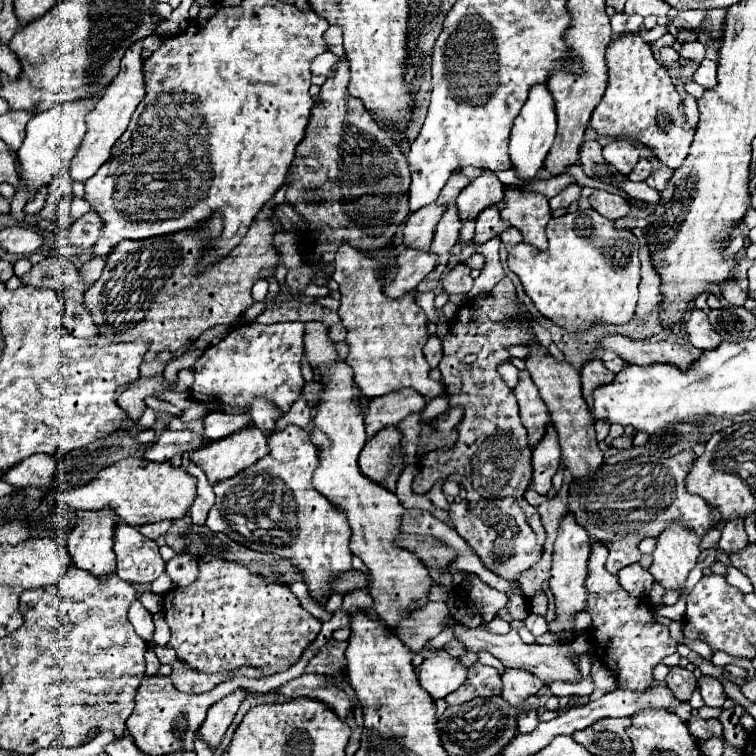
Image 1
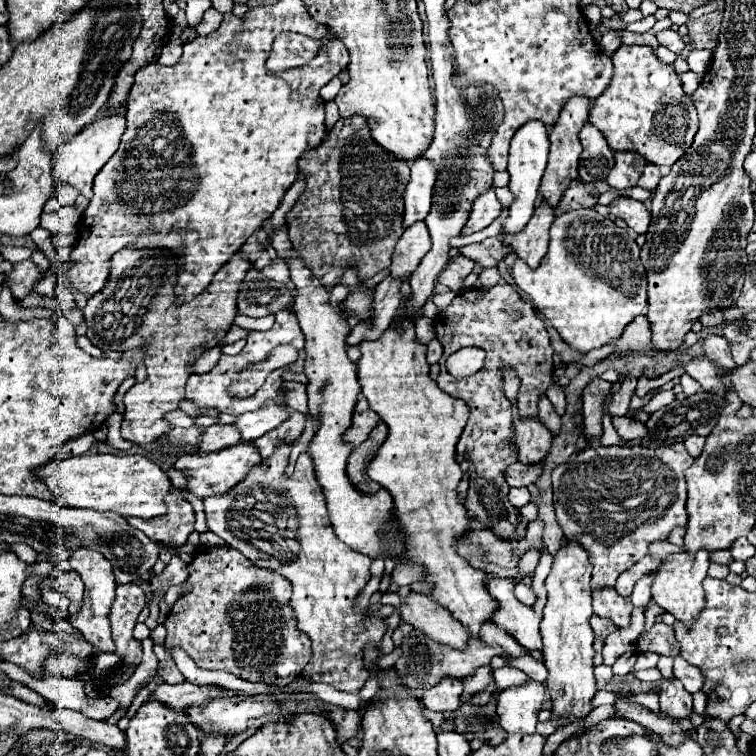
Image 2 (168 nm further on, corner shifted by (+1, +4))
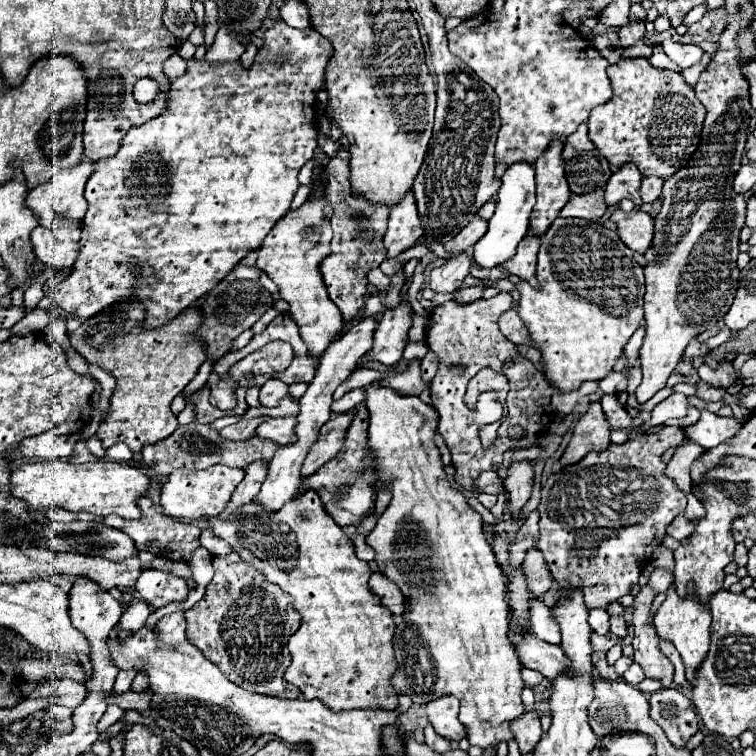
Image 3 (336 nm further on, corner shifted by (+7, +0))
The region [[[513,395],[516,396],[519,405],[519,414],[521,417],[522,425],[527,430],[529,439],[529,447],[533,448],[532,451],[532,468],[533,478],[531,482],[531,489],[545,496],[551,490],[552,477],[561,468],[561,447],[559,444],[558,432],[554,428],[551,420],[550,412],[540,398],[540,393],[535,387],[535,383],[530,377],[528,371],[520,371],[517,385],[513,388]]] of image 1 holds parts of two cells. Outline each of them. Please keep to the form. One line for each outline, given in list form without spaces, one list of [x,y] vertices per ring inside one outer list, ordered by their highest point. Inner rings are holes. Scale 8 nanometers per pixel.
[[[528,371],[519,372],[517,385],[513,388],[513,395],[516,396],[519,405],[522,425],[527,430],[529,447],[534,448],[540,439],[543,439],[551,416]]]
[[[550,421],[543,439],[540,439],[540,442],[533,448],[532,468],[531,489],[546,497],[553,485],[552,477],[561,468],[561,447],[558,432]]]

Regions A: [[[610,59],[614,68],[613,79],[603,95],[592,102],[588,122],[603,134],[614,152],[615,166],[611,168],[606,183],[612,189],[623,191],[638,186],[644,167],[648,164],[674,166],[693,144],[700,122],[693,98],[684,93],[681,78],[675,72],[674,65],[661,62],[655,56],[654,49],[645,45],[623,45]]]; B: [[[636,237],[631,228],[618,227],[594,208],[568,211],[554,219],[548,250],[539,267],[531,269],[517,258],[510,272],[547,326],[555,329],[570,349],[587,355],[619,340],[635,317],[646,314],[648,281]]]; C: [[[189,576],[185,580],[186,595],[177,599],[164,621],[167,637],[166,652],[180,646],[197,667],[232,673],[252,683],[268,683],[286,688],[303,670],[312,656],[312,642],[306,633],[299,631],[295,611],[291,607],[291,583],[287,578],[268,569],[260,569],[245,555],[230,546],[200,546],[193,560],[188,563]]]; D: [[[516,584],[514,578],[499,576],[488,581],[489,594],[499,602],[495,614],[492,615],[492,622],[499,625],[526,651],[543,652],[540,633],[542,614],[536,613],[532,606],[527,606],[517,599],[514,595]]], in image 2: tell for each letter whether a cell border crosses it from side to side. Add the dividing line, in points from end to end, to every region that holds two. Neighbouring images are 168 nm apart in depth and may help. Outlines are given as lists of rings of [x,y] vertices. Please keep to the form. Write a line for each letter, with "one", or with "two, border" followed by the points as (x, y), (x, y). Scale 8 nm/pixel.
A: two, border (614, 152), (616, 150), (638, 152), (648, 163)
B: one
C: one
D: one

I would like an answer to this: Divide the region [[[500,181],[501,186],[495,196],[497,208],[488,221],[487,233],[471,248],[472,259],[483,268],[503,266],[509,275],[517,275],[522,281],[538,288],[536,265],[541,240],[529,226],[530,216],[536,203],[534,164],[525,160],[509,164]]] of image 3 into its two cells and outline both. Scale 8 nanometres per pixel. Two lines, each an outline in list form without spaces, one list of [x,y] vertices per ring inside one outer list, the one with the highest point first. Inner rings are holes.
[[[521,160],[506,166],[500,177],[501,186],[496,193],[497,208],[488,221],[488,231],[471,248],[472,259],[483,268],[502,266],[516,254],[517,246],[530,230],[529,221],[536,203],[536,176],[534,164]]]
[[[528,230],[525,238],[519,242],[516,254],[510,257],[502,266],[505,267],[509,275],[517,275],[522,281],[538,288],[536,265],[540,245],[540,236],[535,235],[532,230]]]

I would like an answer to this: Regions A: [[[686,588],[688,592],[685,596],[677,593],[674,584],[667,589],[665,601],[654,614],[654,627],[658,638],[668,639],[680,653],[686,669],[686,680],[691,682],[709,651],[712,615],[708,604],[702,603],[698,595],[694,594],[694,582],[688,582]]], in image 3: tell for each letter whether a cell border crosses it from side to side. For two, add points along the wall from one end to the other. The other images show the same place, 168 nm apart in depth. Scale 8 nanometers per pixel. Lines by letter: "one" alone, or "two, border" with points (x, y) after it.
A: one

